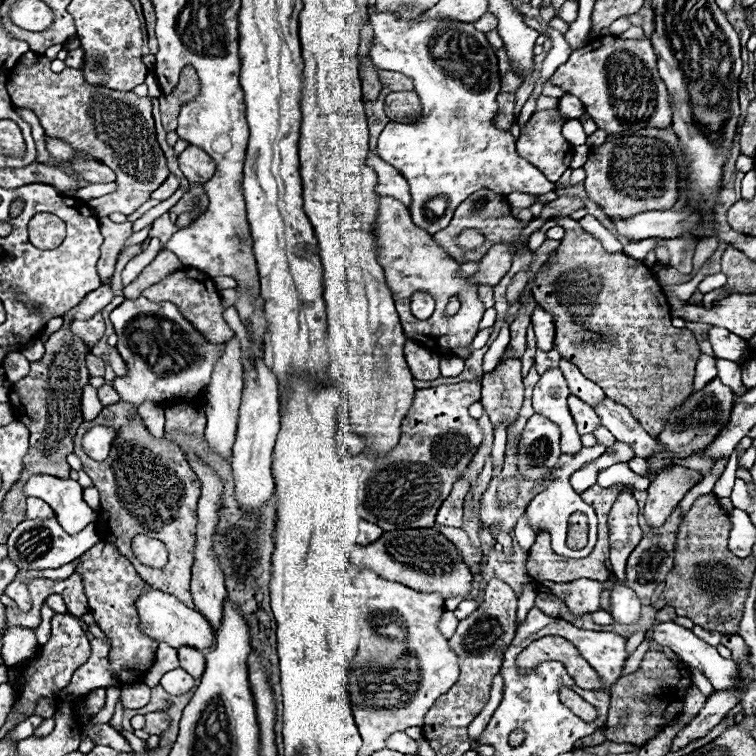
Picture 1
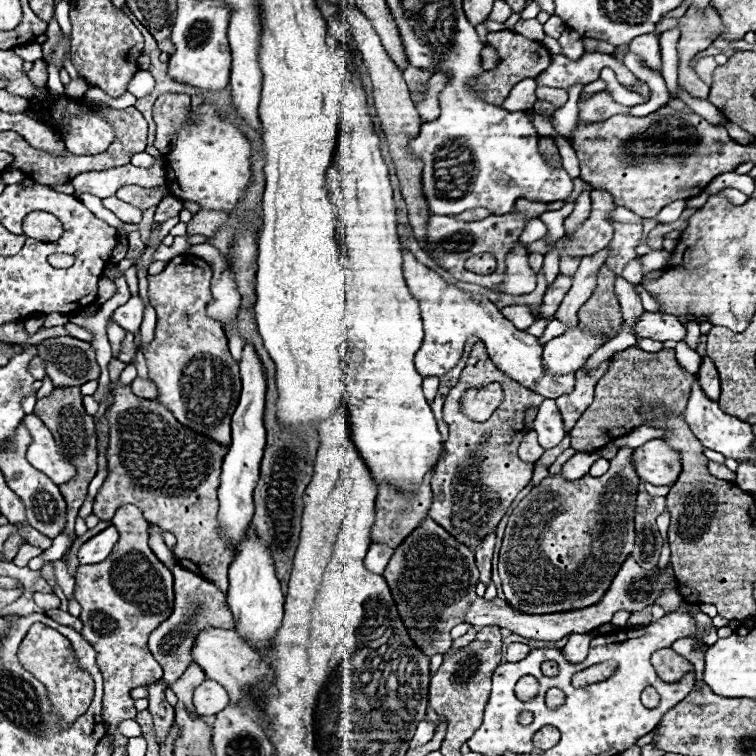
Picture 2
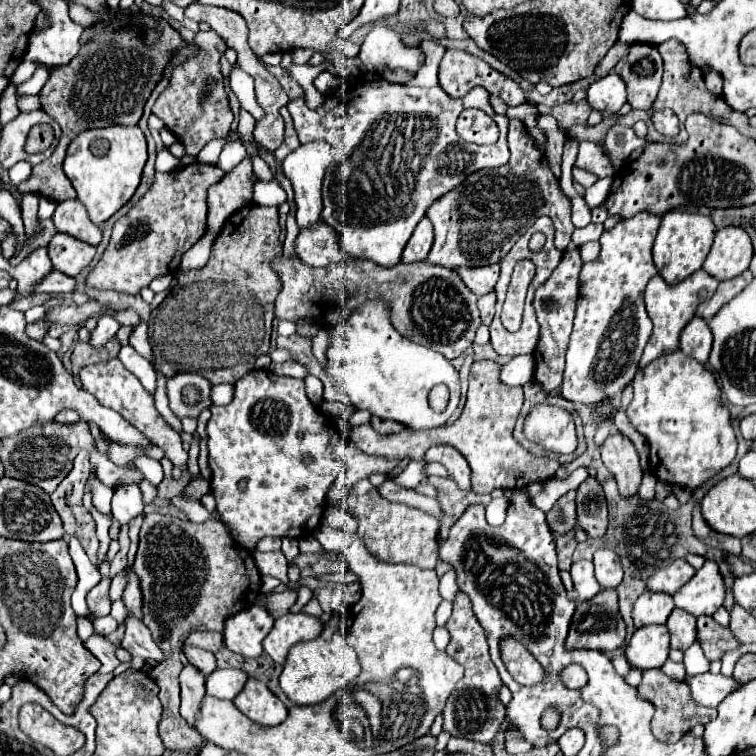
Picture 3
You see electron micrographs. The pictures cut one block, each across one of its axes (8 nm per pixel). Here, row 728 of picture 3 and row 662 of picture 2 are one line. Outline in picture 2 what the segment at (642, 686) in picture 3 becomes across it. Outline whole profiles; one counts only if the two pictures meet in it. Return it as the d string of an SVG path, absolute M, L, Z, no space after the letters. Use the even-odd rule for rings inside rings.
M674 650L654 652L654 668L664 682L678 682L684 674L694 670L694 666Z

